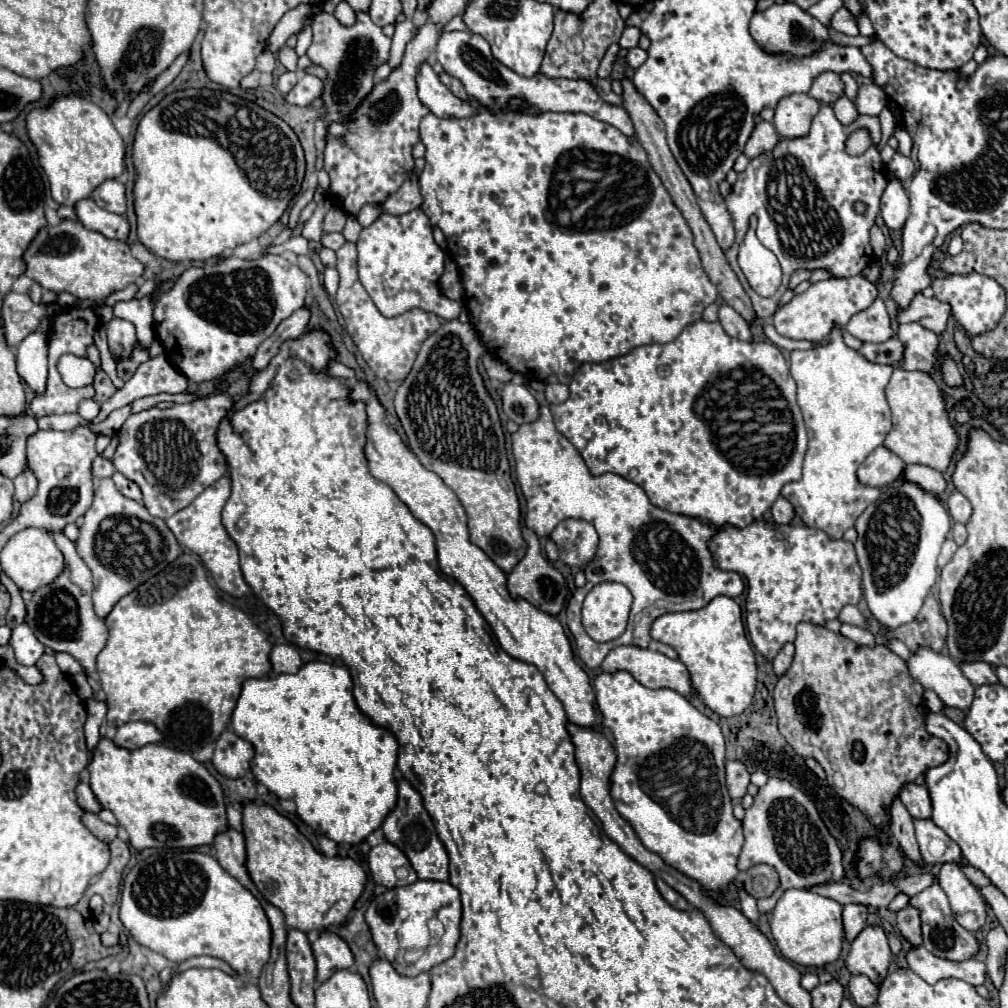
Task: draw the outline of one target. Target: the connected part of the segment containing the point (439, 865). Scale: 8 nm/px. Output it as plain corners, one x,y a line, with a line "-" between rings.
400,779
400,783
398,783
398,803
396,803
394,811
384,819
382,829
384,829
386,839
392,841
398,849
402,849
406,853
418,879
448,881
448,853
434,829
434,823
432,823
428,811
422,805
420,793
406,779

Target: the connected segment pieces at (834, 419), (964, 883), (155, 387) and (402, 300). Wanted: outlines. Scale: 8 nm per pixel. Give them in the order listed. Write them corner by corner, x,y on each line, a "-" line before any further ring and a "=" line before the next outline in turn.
834,329
830,333
828,345
810,349
810,351
792,351
790,373
798,385
798,405
802,409
804,423
808,429
808,451
804,457
802,479
784,485
780,495
794,505
796,515
808,527
824,529
830,537
840,539
842,533
856,523
862,511
884,493
884,489
862,485
856,477
856,471
858,471
858,465
868,457
868,453
882,445
888,431
892,429
892,413
884,397
884,389
890,381
892,367
870,363
858,351
848,349
842,341
840,329
=
958,863
942,865
938,885
948,895
952,913
964,929
978,931
986,923
986,901
978,887
964,875
=
166,355
150,357
136,369
134,377
126,381
122,389
118,389
108,401
100,405
100,415
94,419
94,423
102,421
110,411
120,409
140,397
158,393
184,393
186,385
188,379
166,359
=
416,209
404,215
382,213
370,227
362,229
356,247
360,283
384,317
398,317
410,309
430,311
442,319
456,319
460,315
462,303
448,299
440,291
444,251
436,245
424,211

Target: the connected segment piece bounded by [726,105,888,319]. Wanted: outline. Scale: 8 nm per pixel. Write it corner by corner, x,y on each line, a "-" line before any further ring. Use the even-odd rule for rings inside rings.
822,105
812,121
808,137
798,141
780,139
772,153
764,153
752,159
746,171
738,173
738,181
726,197
726,205
736,229
736,241
726,251
726,259
738,275
744,291
750,295
754,311
760,319
768,319
774,315
778,299
774,299
774,295
760,297
748,285
744,273
736,263
736,251
750,227
750,217
758,219
756,235
760,243
766,249
772,249
782,265
784,277
778,295
786,291
790,275
798,269
824,269
830,273
830,277
844,279
862,273
864,267
874,261
868,231
880,211
880,195
888,181
880,153
874,147
866,149
866,153
858,157
848,155
844,149
848,135
862,127
870,133
872,143
880,141
878,117
860,115
858,121
854,121
852,125
842,125
836,119
832,107
-
856,201
862,201
866,205
866,213
854,211

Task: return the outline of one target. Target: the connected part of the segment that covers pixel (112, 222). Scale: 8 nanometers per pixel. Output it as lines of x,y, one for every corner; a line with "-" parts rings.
92,199
78,201
74,209
76,209
78,219
82,221
82,225
86,229
98,231
108,239
118,239
118,241
126,241
128,239
130,223
126,221
126,217
110,213
106,209
100,209

